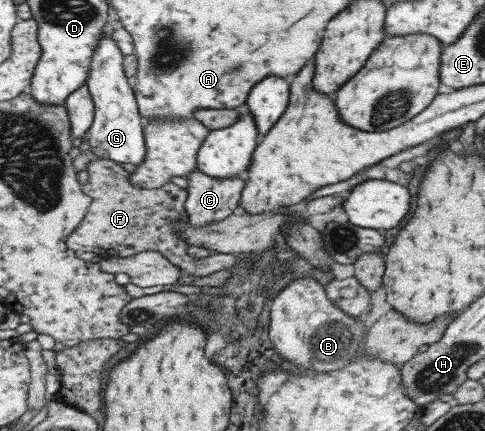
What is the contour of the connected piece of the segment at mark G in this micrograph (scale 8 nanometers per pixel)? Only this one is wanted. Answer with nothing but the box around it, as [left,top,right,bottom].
[85,33,145,165]

